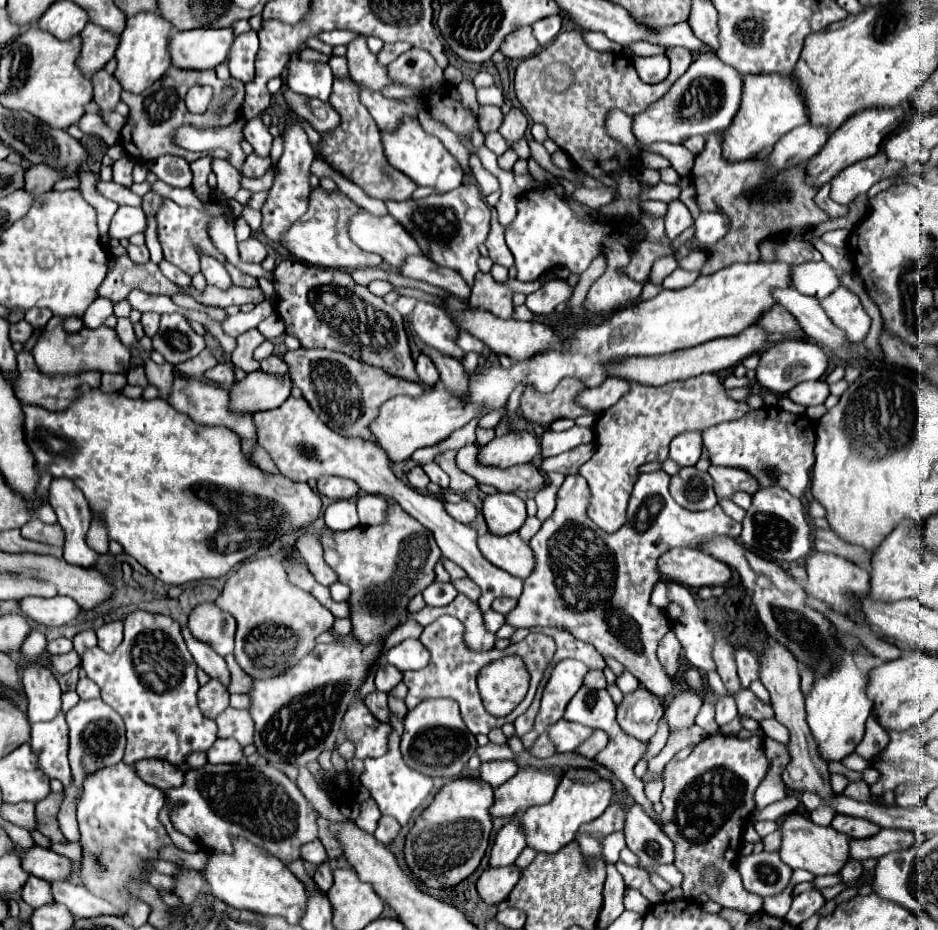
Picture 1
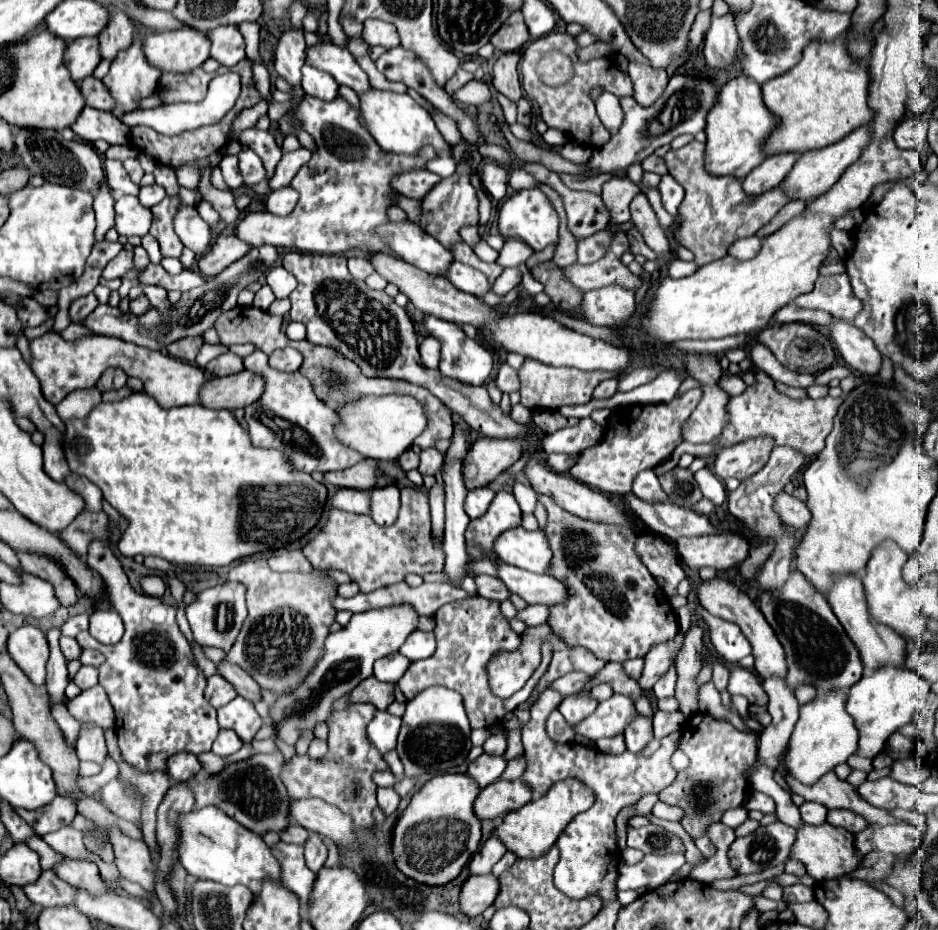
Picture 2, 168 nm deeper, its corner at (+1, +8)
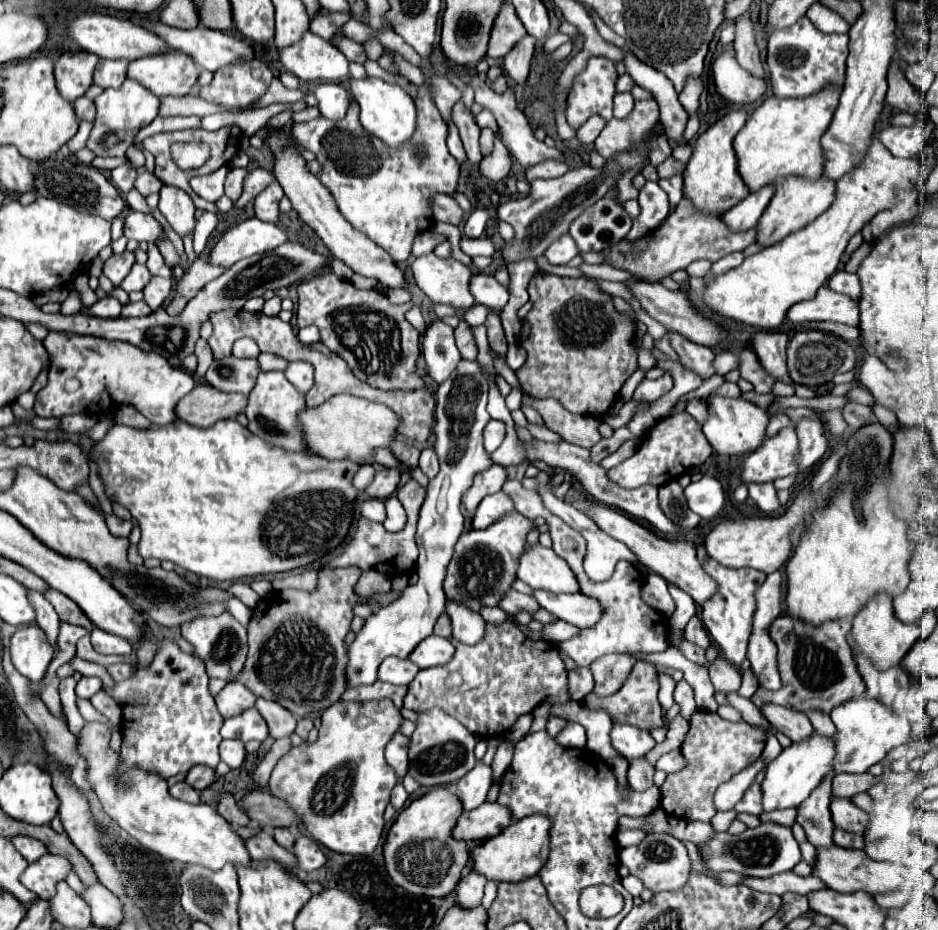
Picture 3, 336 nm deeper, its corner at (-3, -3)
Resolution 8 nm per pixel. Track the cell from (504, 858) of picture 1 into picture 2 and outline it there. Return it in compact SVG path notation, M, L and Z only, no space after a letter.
M492 834L492 838L488 838L482 844L482 848L468 862L468 872L470 874L488 874L492 870L492 866L504 856L504 852L506 852L504 844L496 838L496 834Z

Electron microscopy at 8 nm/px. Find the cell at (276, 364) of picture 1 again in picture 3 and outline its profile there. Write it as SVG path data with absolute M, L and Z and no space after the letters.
M292 361L292 363L288 363L284 375L302 393L308 393L308 389L312 387L312 379L314 379L312 377L312 365L306 363L306 361Z

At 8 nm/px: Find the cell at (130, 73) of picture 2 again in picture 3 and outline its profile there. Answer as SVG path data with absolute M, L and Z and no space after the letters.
M124 81L118 89L112 87L104 89L104 93L94 99L94 103L96 103L96 119L86 147L102 157L122 157L126 149L134 143L136 133L144 125L152 123L152 119L158 115L160 109L160 99L152 95L152 91L138 81Z

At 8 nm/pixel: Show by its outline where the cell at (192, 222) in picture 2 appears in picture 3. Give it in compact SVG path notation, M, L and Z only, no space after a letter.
M162 185L158 209L180 237L186 237L188 233L194 231L196 207L186 191L180 191L178 187L172 187L172 185Z

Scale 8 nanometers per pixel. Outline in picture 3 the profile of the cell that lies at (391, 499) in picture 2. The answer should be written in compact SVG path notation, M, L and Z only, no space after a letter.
M390 495L384 503L386 503L386 513L388 513L388 517L384 521L384 529L392 531L392 533L400 531L406 523L406 511L404 511L402 503L398 501L396 495Z

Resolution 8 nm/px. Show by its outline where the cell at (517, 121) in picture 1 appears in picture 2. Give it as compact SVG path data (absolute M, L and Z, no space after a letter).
M520 52L502 54L494 64L494 78L492 78L494 88L514 102L522 96L520 76L518 76L518 60L520 60Z

